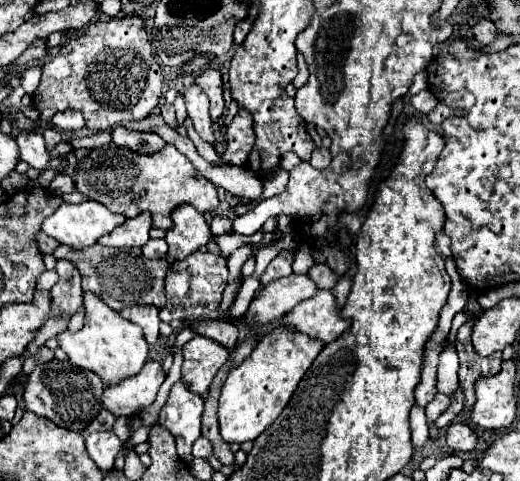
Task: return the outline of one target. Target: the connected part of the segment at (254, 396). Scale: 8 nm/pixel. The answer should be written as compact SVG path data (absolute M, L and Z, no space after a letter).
M285 324L273 328L257 342L253 352L229 372L219 396L219 426L225 442L255 440L287 406L299 380L321 352L321 340L309 340L305 334L295 332Z

